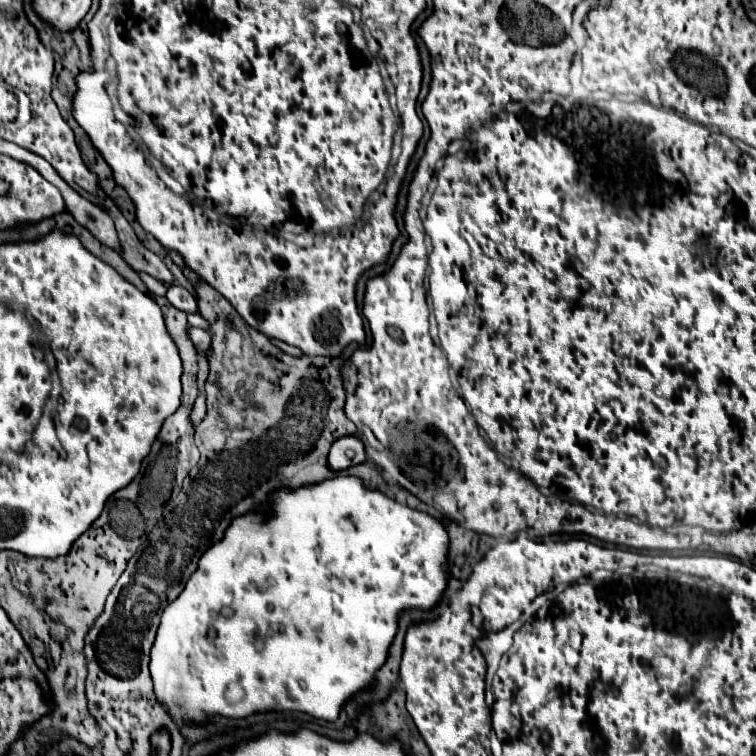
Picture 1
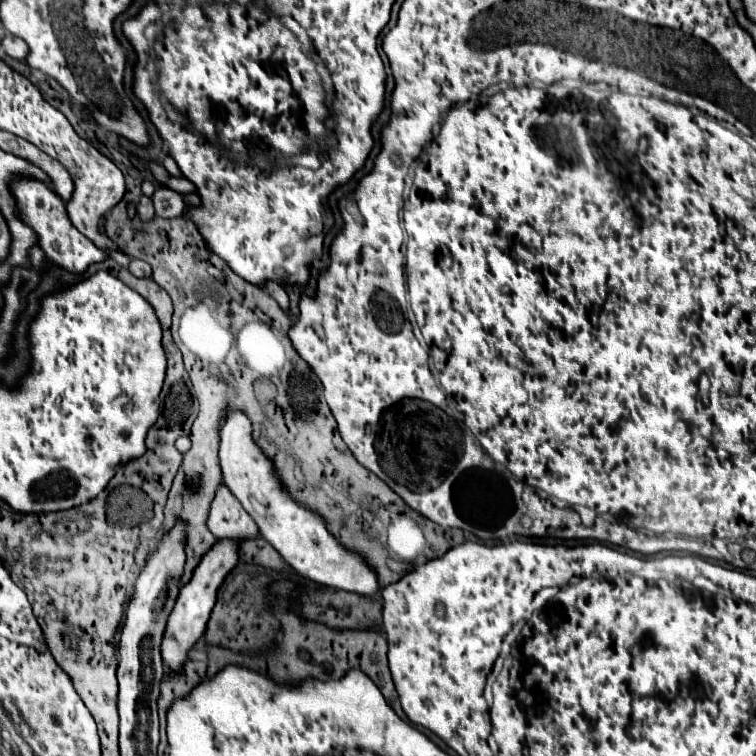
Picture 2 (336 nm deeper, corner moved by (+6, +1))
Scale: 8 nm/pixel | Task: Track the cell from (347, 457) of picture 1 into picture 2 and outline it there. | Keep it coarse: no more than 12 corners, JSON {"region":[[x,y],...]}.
{"region":[[219,539],[181,587],[163,635],[163,663],[181,673],[203,637],[215,593],[239,563]]}

